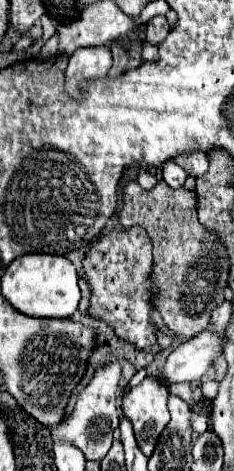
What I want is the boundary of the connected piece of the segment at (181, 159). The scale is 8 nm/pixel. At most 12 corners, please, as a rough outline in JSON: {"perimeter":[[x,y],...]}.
{"perimeter":[[203,152],[175,158],[187,176],[199,178],[207,172],[209,160]]}

